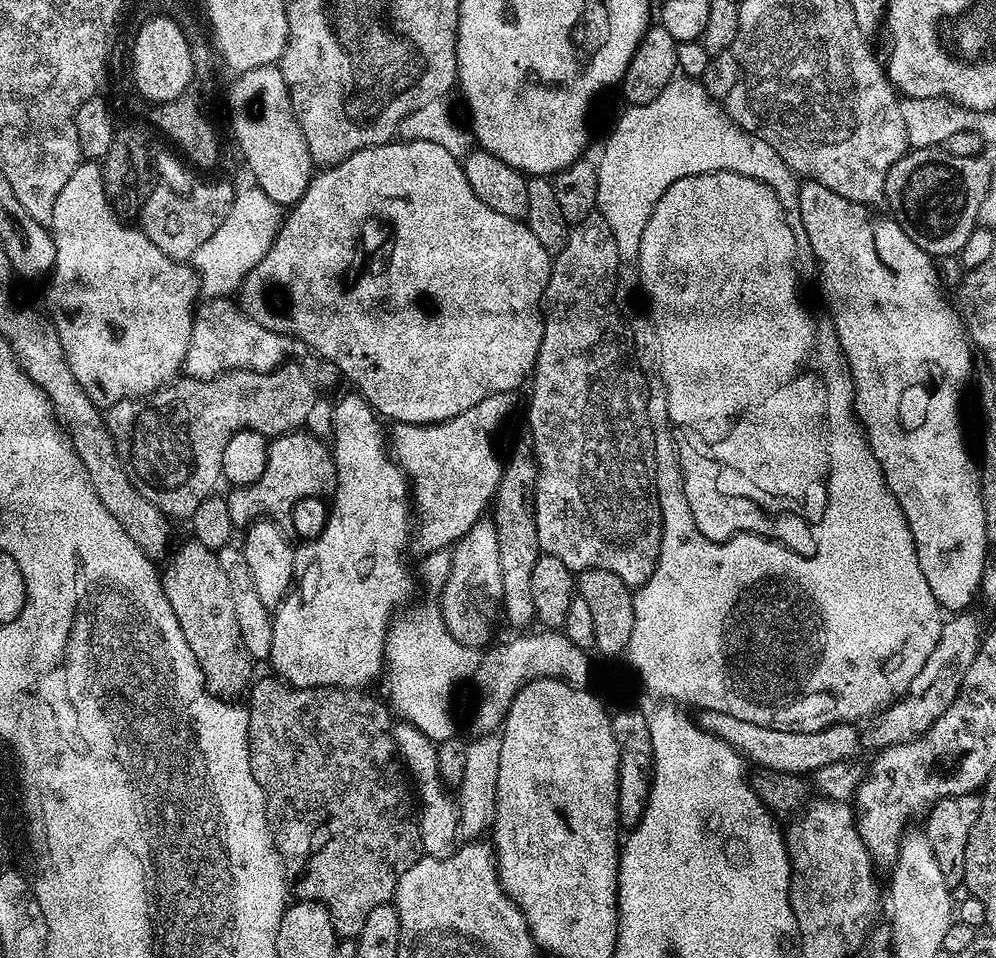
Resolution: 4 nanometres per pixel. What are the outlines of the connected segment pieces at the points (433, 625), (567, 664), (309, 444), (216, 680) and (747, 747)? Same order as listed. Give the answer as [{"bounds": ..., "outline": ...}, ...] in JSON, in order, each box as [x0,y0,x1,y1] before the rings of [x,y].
[{"bounds":[384,603,464,742],"outline":[[[439,603],[416,608],[405,616],[397,615],[384,638],[384,668],[388,672],[387,703],[397,717],[413,724],[434,742],[457,735],[456,724],[448,711],[452,708],[452,691],[464,676],[464,645],[446,630],[440,617]]]},{"bounds":[472,631,590,733],"outline":[[[539,631],[533,636],[516,634],[513,640],[508,640],[497,648],[487,649],[489,652],[484,664],[488,667],[488,672],[482,673],[476,684],[477,690],[480,691],[480,701],[476,704],[476,717],[473,718],[472,724],[477,728],[477,733],[495,733],[503,725],[513,698],[529,680],[555,678],[573,684],[574,678],[578,678],[578,674],[584,670],[584,663],[590,659],[585,649],[574,646],[574,642],[570,642],[570,638],[566,638],[563,631]]]},{"bounds":[226,430,336,526],"outline":[[[307,430],[288,432],[284,436],[269,439],[268,465],[262,470],[258,482],[241,488],[233,487],[226,499],[230,506],[230,518],[233,525],[247,526],[257,518],[268,517],[277,522],[288,518],[292,508],[300,499],[307,496],[332,494],[336,489],[336,470],[333,453],[329,445],[323,444]]]},{"bounds":[158,538,254,701],"outline":[[[195,538],[174,552],[167,557],[168,565],[164,572],[162,568],[158,577],[170,602],[170,610],[174,610],[176,615],[176,625],[182,630],[186,646],[190,646],[198,662],[204,686],[210,695],[220,700],[235,701],[249,691],[254,661],[238,630],[238,614],[234,614],[234,597],[230,594],[226,570],[222,570],[219,555],[199,544]]]},{"bounds":[710,712,860,774],"outline":[[[720,712],[711,713],[710,719],[712,719],[712,725],[710,725],[712,735],[735,748],[745,761],[752,763],[753,760],[754,763],[760,764],[756,766],[768,772],[785,774],[812,772],[816,774],[821,768],[828,768],[831,764],[847,761],[849,759],[847,756],[854,755],[856,747],[860,744],[860,736],[856,733],[858,728],[855,723],[830,725],[821,732],[785,732],[778,728],[739,721],[730,714]]]}]

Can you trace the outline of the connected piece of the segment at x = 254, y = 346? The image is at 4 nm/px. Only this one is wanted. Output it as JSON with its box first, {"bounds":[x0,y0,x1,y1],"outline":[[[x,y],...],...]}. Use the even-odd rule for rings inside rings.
{"bounds":[183,298,290,379],"outline":[[[216,298],[195,313],[183,371],[189,377],[210,379],[232,369],[238,371],[275,372],[285,363],[284,351],[290,343],[283,332],[262,326],[231,299]]]}

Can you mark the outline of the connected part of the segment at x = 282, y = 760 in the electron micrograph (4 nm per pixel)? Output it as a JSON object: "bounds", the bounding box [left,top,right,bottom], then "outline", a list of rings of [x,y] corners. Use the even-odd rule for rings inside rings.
{"bounds":[246,679,422,938],"outline":[[[257,679],[255,683],[251,685],[250,691],[246,696],[246,707],[248,710],[248,753],[250,754],[250,770],[254,774],[254,778],[258,782],[258,786],[262,786],[262,790],[264,791],[264,805],[268,811],[268,822],[272,829],[272,842],[276,846],[276,853],[278,853],[280,856],[280,861],[284,864],[285,881],[290,889],[291,895],[295,897],[297,901],[312,900],[316,904],[321,904],[321,906],[328,911],[337,937],[355,938],[356,935],[358,935],[362,930],[362,926],[366,922],[366,918],[370,914],[370,910],[374,910],[378,906],[389,903],[389,901],[395,897],[396,883],[398,882],[398,878],[401,876],[401,874],[403,874],[403,872],[410,870],[410,866],[414,866],[414,862],[418,862],[422,855],[422,849],[420,845],[420,830],[417,824],[417,817],[415,816],[411,819],[408,818],[408,807],[410,806],[410,800],[408,800],[408,788],[410,792],[410,784],[406,779],[405,769],[402,767],[401,761],[398,759],[398,753],[396,751],[396,739],[392,737],[394,720],[390,715],[389,705],[385,703],[383,699],[380,699],[380,701],[375,700],[375,698],[372,696],[367,696],[367,691],[364,690],[349,690],[346,688],[293,688],[283,682],[277,682],[275,679],[272,679],[273,681],[258,680],[259,679]]]}

